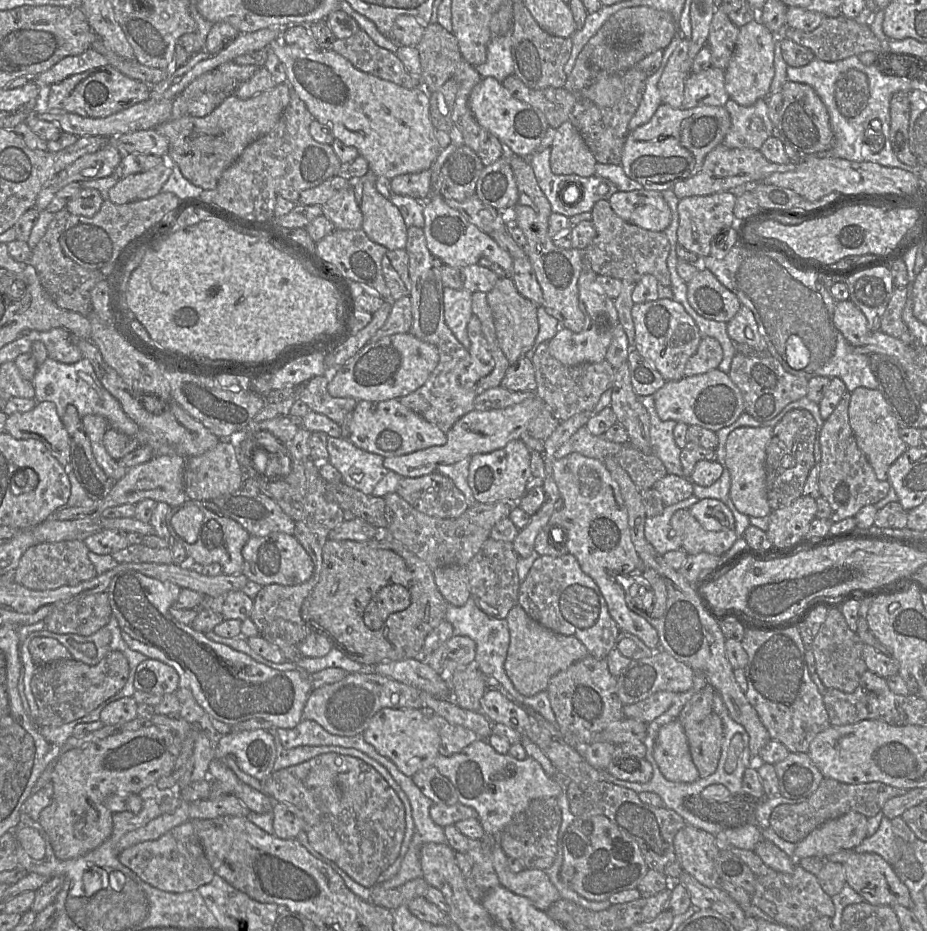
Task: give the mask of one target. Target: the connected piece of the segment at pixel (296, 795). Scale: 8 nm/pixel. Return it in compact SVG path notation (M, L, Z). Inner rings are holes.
M338 753L320 754L303 763L275 772L264 782L264 793L274 803L295 806L304 820L304 831L312 847L334 861L352 879L371 888L382 883L382 873L398 858L404 839L405 808L387 781L364 761Z

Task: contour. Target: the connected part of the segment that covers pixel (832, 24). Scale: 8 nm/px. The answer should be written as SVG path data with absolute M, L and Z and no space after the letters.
M843 15L834 18L825 17L821 24L810 32L785 27L781 37L789 38L795 43L809 48L815 57L826 62L835 62L855 55L859 56L868 51L877 54L885 53L885 44L873 34L868 24L858 23L855 19L846 18Z

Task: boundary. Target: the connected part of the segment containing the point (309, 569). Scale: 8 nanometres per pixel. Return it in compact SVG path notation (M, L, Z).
M284 532L250 536L241 553L244 560L242 574L262 587L269 584L299 585L306 582L314 571L314 564L303 546L292 534Z

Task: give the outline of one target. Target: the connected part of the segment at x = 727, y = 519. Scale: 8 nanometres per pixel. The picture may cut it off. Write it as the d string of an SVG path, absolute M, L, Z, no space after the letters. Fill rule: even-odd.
M699 499L689 508L689 512L708 531L732 530L735 528L732 512L720 500Z

